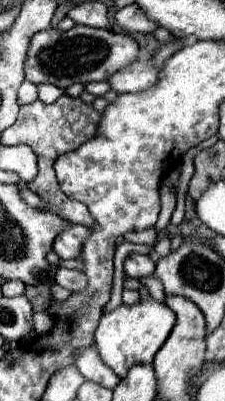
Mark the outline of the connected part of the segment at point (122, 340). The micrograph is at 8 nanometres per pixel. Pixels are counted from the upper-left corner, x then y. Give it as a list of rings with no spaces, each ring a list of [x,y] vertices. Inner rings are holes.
[[[155,299],[139,301],[131,307],[119,305],[111,313],[103,315],[99,327],[95,329],[95,347],[105,361],[121,379],[129,373],[133,365],[151,365],[155,353],[161,349],[175,325],[175,313]]]

